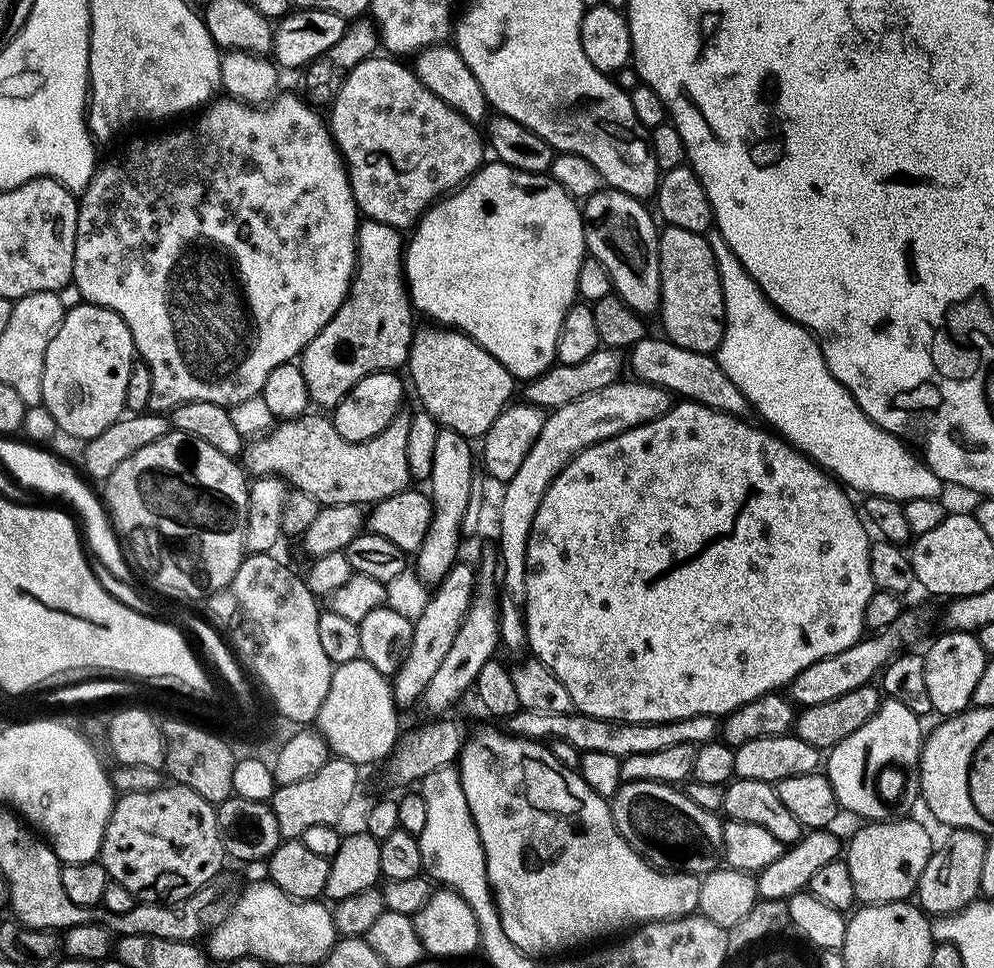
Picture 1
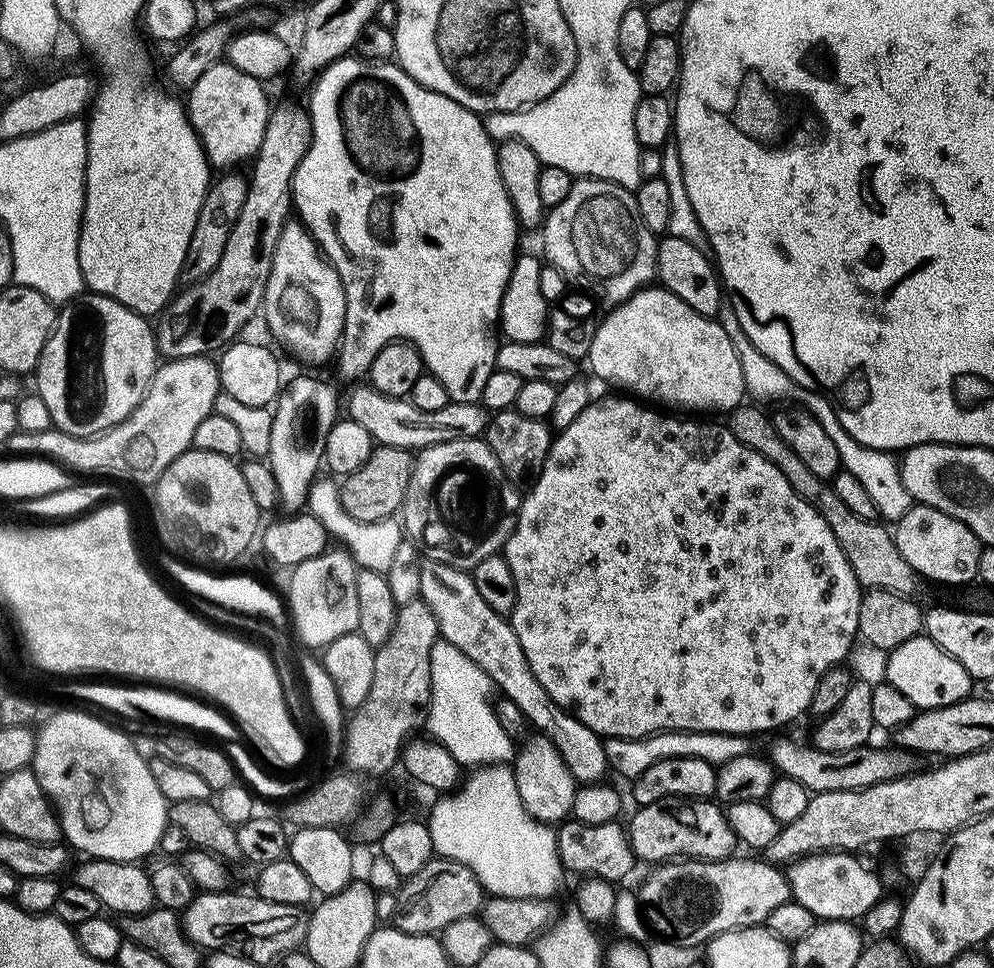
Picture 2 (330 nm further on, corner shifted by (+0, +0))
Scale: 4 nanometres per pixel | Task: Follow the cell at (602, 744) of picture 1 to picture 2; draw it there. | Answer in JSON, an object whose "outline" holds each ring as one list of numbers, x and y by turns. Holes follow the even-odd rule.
{"outline":[[776,740,772,744,772,749,766,752,767,759,771,760,780,776,788,776,794,782,802,782,809,792,813,794,836,794,838,791,866,791,870,787,876,787,882,783,890,783,892,780,902,779,910,776,914,772,912,767,913,757,907,752,891,750,883,752,877,746,859,748,858,750,846,750,846,754,826,754,818,750,815,746,807,743,799,744,796,740]]}

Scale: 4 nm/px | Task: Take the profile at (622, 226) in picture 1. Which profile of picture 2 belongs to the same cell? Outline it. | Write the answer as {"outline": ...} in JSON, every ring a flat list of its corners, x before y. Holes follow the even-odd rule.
{"outline":[[649,286,642,289,638,294,634,294,634,298,627,300,621,308,611,309,607,315,608,317,604,321,599,321,594,346,590,350,587,363,592,364,593,374,598,379,605,380,610,387,621,388,624,391,621,393,631,394,641,401,651,402,656,406,673,404,676,408,697,408,700,412,725,412,725,414,731,414,745,403,744,396,746,397,748,387,746,386,746,378,742,374,742,362,738,358,738,350,734,350,734,342,730,342,730,334,726,334,724,327,716,320,708,320,702,314,690,310,690,306,686,306,686,302,682,302,682,298,674,298,674,294,670,294,662,286]]}

